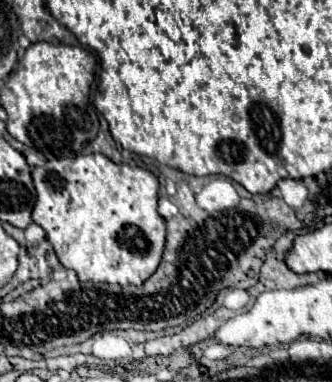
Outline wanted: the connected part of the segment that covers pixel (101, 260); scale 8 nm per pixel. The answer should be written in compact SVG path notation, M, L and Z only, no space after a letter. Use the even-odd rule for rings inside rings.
M50 154L42 168L32 170L34 186L38 192L32 220L44 228L46 238L56 250L56 256L66 268L72 268L82 282L108 282L108 284L136 284L140 286L160 264L166 222L156 212L158 178L144 168L116 164L104 154L78 154L55 157Z

